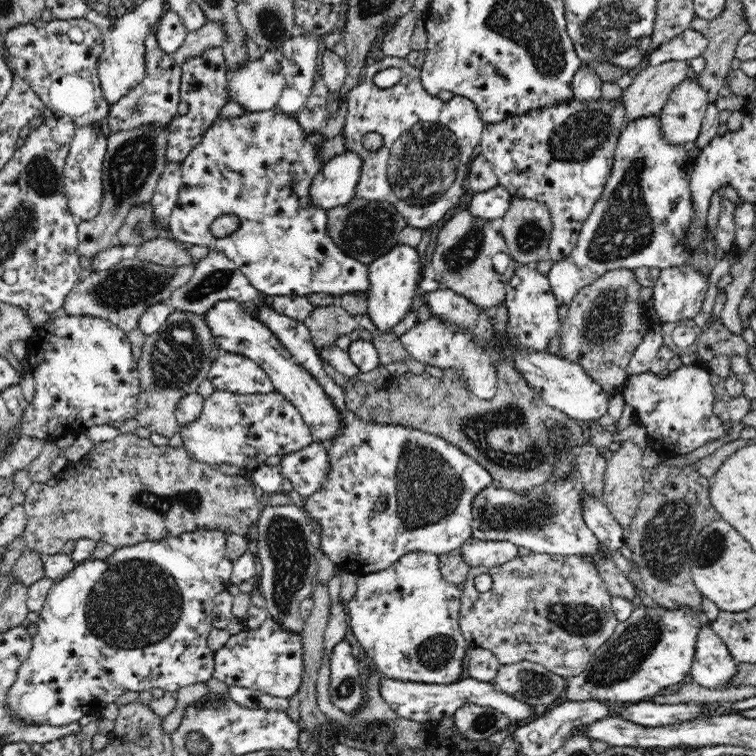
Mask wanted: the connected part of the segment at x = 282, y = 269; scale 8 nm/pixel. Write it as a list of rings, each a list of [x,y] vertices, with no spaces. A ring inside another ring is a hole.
[[[278,109],[265,110],[262,112],[250,112],[242,113],[240,116],[230,119],[217,119],[215,123],[204,133],[202,140],[186,155],[186,158],[181,162],[182,168],[182,184],[178,196],[178,200],[175,202],[174,208],[169,216],[167,222],[168,233],[170,238],[173,238],[178,242],[188,242],[194,246],[206,246],[212,252],[223,254],[231,260],[238,269],[242,271],[242,274],[249,279],[249,283],[254,288],[257,288],[261,293],[268,296],[268,298],[276,296],[288,296],[294,295],[312,294],[312,292],[325,292],[326,294],[332,294],[340,296],[347,292],[360,291],[367,294],[369,289],[368,280],[368,265],[344,254],[338,245],[332,240],[332,237],[328,232],[328,213],[326,209],[323,209],[312,201],[312,195],[310,195],[310,188],[312,188],[312,180],[323,170],[325,162],[320,157],[320,148],[326,141],[322,130],[314,131],[313,133],[304,133],[304,129],[300,126],[300,123],[295,118],[290,118],[287,114],[284,114]],[[226,214],[234,214],[238,216],[239,225],[237,229],[224,238],[215,238],[210,232],[210,226],[212,222],[219,216],[226,216]]]

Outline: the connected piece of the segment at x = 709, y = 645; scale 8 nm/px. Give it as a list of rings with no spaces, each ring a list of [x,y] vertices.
[[[705,623],[697,630],[689,680],[709,689],[724,688],[737,663],[724,641]]]

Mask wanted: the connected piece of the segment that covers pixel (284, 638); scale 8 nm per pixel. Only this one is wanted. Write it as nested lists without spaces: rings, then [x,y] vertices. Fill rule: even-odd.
[[[269,617],[258,630],[246,629],[230,636],[226,646],[215,652],[214,678],[224,682],[226,686],[240,686],[248,690],[257,690],[270,696],[277,696],[288,700],[296,696],[303,677],[302,642],[301,634],[290,634]]]

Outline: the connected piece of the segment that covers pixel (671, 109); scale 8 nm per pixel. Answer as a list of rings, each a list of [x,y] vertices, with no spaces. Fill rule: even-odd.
[[[696,79],[680,82],[659,112],[664,140],[678,146],[685,142],[695,142],[709,103],[706,89]]]

